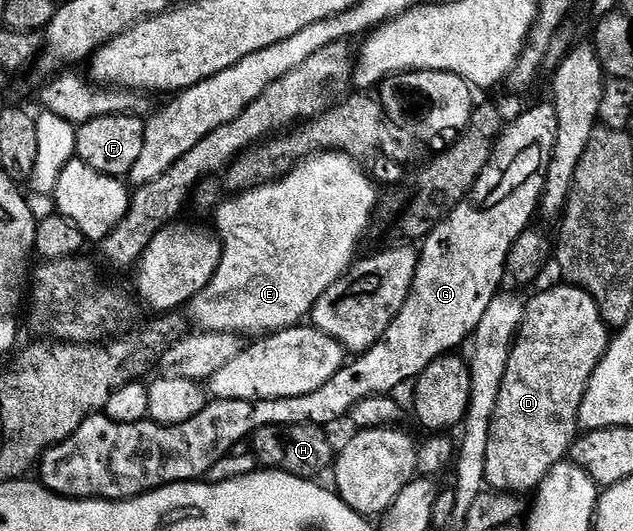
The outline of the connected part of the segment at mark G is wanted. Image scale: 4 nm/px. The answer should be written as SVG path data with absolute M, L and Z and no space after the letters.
M551 103L536 105L533 109L526 110L513 125L511 122L505 128L504 132L500 135L499 141L496 143L495 151L490 155L490 163L486 163L482 175L478 175L478 179L474 183L474 187L469 191L468 197L462 199L462 203L458 203L458 207L454 207L454 211L450 211L450 215L443 223L438 227L434 227L434 231L423 238L421 245L424 246L419 246L418 249L416 278L412 284L412 290L408 292L408 298L402 307L402 311L398 311L398 315L390 323L390 327L384 332L380 341L371 345L370 348L365 349L363 353L353 356L330 380L322 383L322 387L318 387L318 391L310 391L310 395L294 395L290 399L266 399L265 401L243 401L242 399L217 401L212 399L209 400L208 406L205 409L198 411L198 415L194 415L194 419L190 419L186 423L178 423L177 425L160 425L151 419L145 419L138 423L118 423L114 419L110 419L107 413L97 411L80 424L78 431L74 431L74 435L70 435L61 445L50 447L44 452L44 456L38 462L38 473L40 469L40 477L38 477L39 484L43 485L45 489L49 489L52 493L57 493L60 497L71 497L82 501L128 501L132 497L141 497L144 493L160 489L163 485L177 485L183 481L198 481L204 479L207 472L210 471L210 467L214 467L219 460L231 454L232 448L236 443L239 441L248 441L252 434L258 432L262 427L270 427L271 425L318 425L321 427L329 427L328 425L342 420L343 417L345 420L351 414L354 406L362 403L362 399L370 399L377 395L395 394L397 392L395 389L399 385L406 384L408 380L409 384L413 379L419 377L422 371L426 371L426 367L430 367L430 363L434 359L444 356L445 353L459 350L459 345L464 340L467 342L475 334L478 323L482 323L482 315L486 315L486 307L490 307L490 303L496 297L497 293L501 292L504 284L504 268L506 267L506 259L510 255L510 247L514 247L518 235L522 235L525 229L533 224L532 216L538 213L540 209L540 198L544 195L544 180L548 174L548 164L554 151L557 131L558 115L556 114L555 105Z

